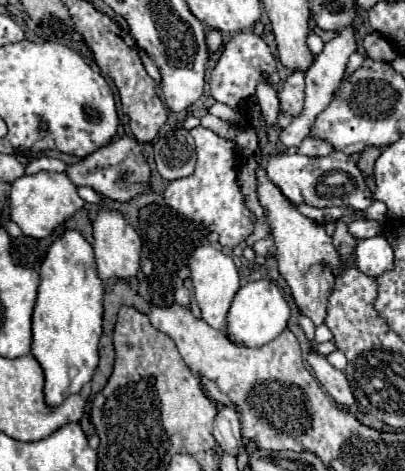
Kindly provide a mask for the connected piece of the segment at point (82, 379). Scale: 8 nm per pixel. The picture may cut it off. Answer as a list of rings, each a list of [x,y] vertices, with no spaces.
[[[64,230],[64,234],[48,246],[46,258],[40,266],[38,300],[32,316],[32,354],[46,374],[44,396],[48,406],[62,404],[66,396],[80,392],[82,386],[90,382],[94,368],[98,366],[98,340],[102,336],[102,298],[104,282],[98,280],[98,270],[94,268],[94,250],[90,242],[78,230]]]

